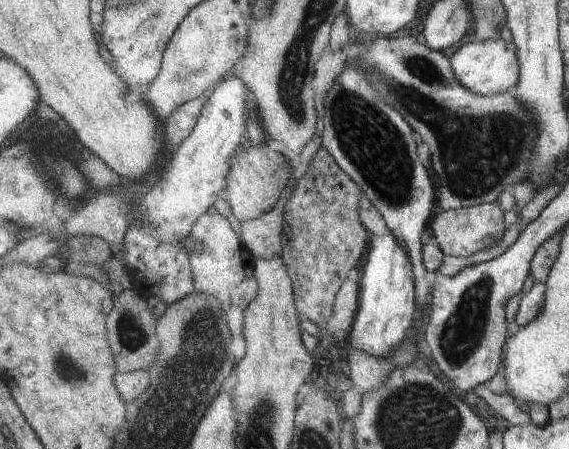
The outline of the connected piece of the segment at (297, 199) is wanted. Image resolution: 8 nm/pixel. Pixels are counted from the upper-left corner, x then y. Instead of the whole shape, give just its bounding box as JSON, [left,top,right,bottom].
[281,147,368,329]

